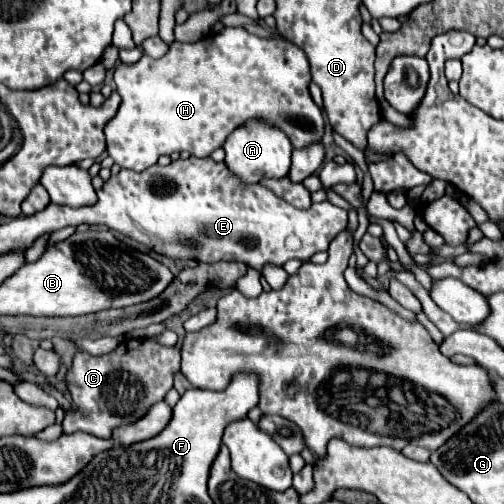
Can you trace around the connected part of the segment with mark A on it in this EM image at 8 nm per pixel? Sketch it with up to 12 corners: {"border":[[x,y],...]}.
{"border":[[262,118],[238,126],[224,144],[242,182],[290,170],[288,136]]}

